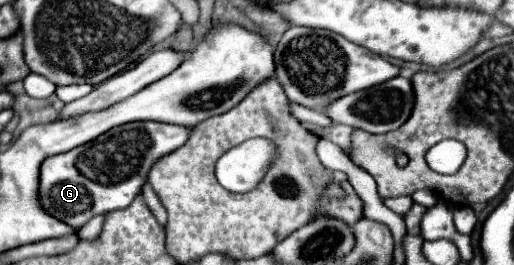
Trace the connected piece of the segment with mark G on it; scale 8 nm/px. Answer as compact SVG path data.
M132 122L104 132L96 140L44 160L40 168L40 202L46 212L72 228L82 228L90 218L122 210L142 192L152 164L188 140L190 128L162 122Z

